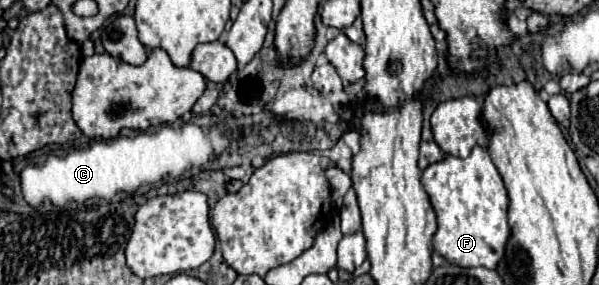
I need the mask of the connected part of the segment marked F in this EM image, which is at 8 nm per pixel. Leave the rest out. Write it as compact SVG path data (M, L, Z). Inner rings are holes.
M473 147L471 155L467 159L445 155L441 161L429 165L423 171L421 185L429 195L429 201L437 213L437 231L433 235L433 249L447 259L453 265L459 267L485 267L485 269L497 269L505 255L507 239L511 237L511 229L507 225L507 189L501 181L499 171L495 169L489 151L485 147Z

